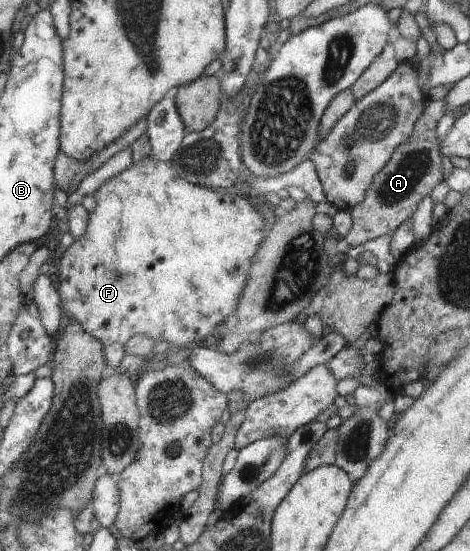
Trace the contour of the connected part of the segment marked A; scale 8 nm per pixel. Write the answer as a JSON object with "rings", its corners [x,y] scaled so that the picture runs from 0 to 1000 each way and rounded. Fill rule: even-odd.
{"rings":[[[947,176],[911,183],[872,250],[838,272],[821,301],[796,319],[774,365],[743,383],[749,390],[749,416],[732,434],[745,450],[836,425],[881,390],[894,367],[915,356],[923,339],[943,327],[943,283],[936,283],[936,252],[926,243],[943,209],[949,209]]]}

